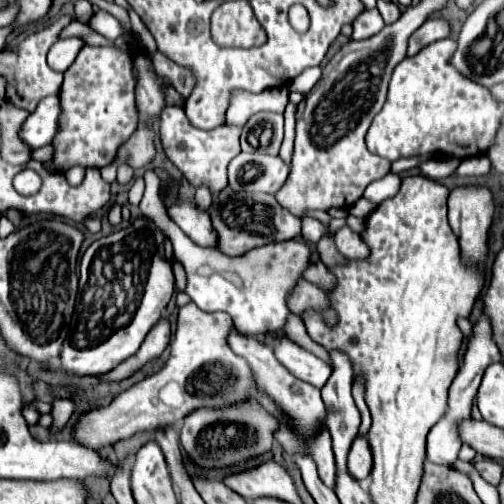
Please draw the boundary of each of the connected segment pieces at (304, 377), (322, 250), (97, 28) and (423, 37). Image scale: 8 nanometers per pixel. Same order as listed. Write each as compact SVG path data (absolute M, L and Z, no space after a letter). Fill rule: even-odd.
M267 331L267 333L263 333L263 341L273 347L277 361L283 367L287 367L295 377L299 377L301 381L307 381L321 389L325 385L325 381L329 379L329 375L331 375L329 365L323 363L313 353L299 347L293 339L289 339L285 335L285 331Z
M323 237L323 239L320 239L317 243L317 253L319 253L319 259L321 259L327 267L345 261L345 257L337 251L337 247L335 247L335 243L333 243L333 237Z
M105 11L93 13L93 17L89 19L89 27L95 33L105 35L105 39L109 39L109 41L115 41L123 33L123 27L117 23L117 19Z
M429 17L409 39L409 49L407 55L415 55L419 49L427 47L429 43L444 39L450 35L450 26L445 19L437 19L437 17Z

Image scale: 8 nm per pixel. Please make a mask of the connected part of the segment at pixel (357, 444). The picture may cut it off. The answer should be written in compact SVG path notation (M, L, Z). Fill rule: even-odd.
M357 437L351 445L349 451L349 471L355 479L365 479L371 473L373 467L373 455L371 455L371 447L369 441L365 437Z

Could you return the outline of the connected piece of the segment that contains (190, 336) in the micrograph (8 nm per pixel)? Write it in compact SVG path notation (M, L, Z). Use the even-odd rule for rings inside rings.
M189 303L185 307L179 309L179 317L177 317L177 329L175 329L175 335L173 335L173 341L171 341L171 357L169 357L169 363L155 375L143 379L141 383L133 385L131 389L123 391L109 407L103 407L99 411L91 411L91 413L85 413L77 419L75 423L75 437L81 445L85 447L91 447L95 451L101 451L105 445L115 445L119 439L127 439L127 437L133 437L137 431L151 431L151 429L159 429L159 427L165 427L165 425L173 425L181 419L185 419L191 411L197 411L197 409L219 409L219 407L227 407L227 405L233 405L233 403L243 403L243 401L249 401L249 399L255 399L265 411L269 411L277 421L279 421L279 429L273 433L275 441L279 445L283 445L283 449L289 453L289 455L307 455L315 461L317 465L317 471L319 471L319 477L321 481L327 485L327 487L335 487L335 457L333 457L333 449L331 449L331 435L327 431L325 425L321 425L317 429L317 433L309 439L303 439L301 435L295 433L295 427L291 423L291 419L287 419L287 415L275 405L275 401L271 401L263 389L259 389L253 373L251 373L251 367L249 363L235 355L231 351L231 347L227 345L227 333L231 329L231 317L227 313L205 313L201 311L197 305Z

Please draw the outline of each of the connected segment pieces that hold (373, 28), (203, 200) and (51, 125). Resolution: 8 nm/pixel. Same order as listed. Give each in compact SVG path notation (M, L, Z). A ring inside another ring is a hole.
M367 9L363 11L355 21L353 21L353 39L367 39L371 35L377 35L385 27L383 17L377 9Z
M199 187L197 193L195 193L195 205L201 209L201 211L207 211L211 207L211 193L205 189L205 187Z
M51 95L39 103L39 107L25 119L19 129L19 139L31 147L39 149L53 141L57 131L57 117L59 117L59 97Z

